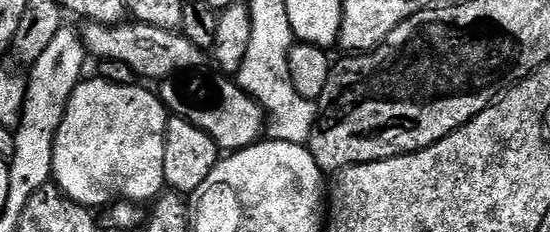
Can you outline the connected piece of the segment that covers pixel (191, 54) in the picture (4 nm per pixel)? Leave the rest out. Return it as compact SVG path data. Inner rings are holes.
M119 23L117 25L87 24L84 30L84 42L87 54L98 56L102 61L119 61L128 63L139 77L158 77L165 79L175 75L186 75L197 65L208 61L207 54L195 47L181 32L161 29L141 23Z

